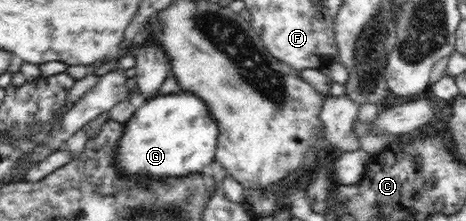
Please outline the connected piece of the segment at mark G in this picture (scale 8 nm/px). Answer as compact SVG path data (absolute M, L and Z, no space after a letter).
M193 92L157 95L137 103L115 151L117 172L137 177L183 177L206 172L215 157L219 129L205 102Z

